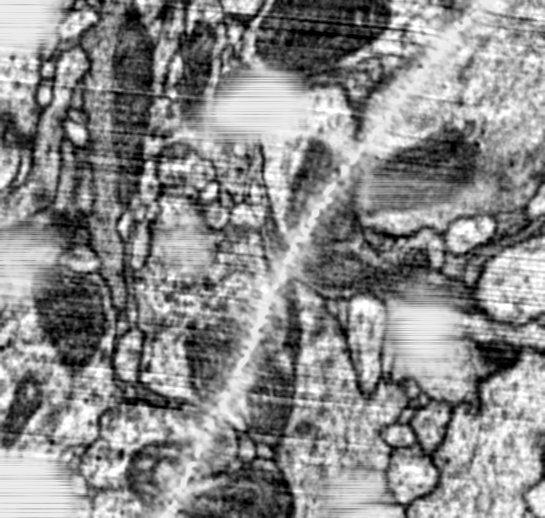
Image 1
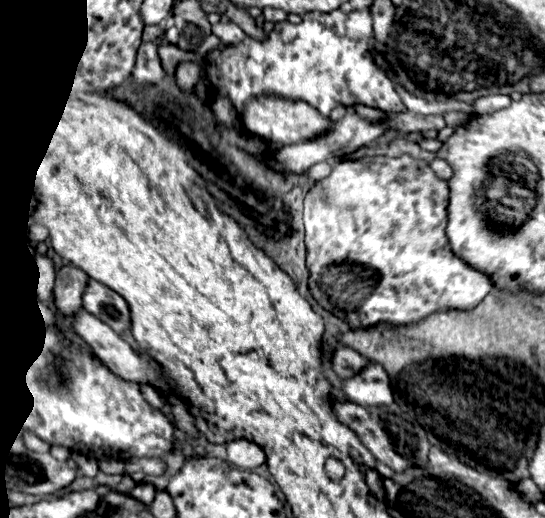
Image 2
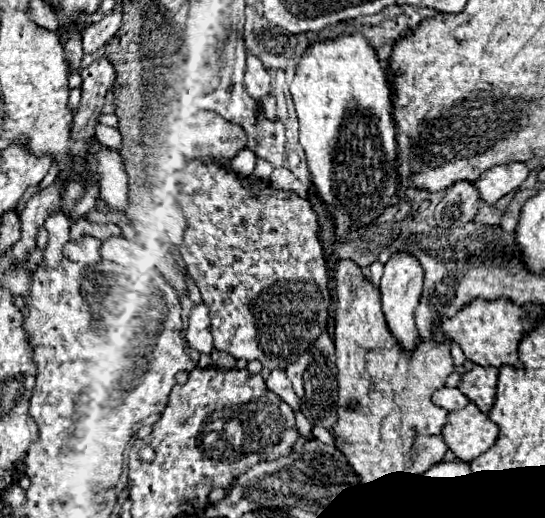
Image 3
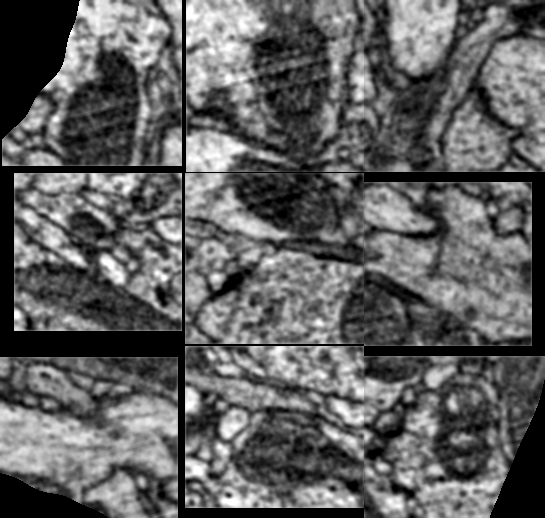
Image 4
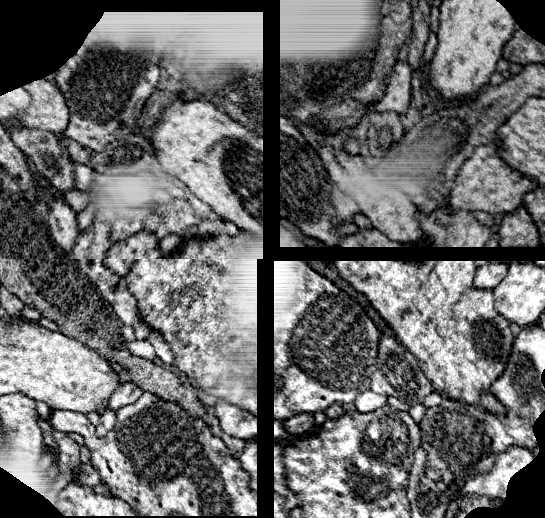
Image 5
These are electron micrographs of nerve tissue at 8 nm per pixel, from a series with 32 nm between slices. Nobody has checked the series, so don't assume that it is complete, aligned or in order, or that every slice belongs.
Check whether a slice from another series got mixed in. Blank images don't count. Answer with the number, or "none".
2

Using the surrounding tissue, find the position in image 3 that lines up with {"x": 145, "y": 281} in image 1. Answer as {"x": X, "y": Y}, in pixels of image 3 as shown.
{"x": 195, "y": 255}

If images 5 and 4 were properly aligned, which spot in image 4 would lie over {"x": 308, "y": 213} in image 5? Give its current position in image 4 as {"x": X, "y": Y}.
{"x": 323, "y": 226}

